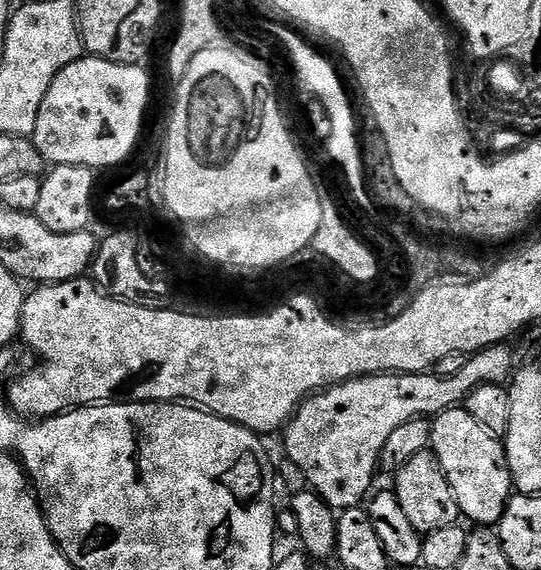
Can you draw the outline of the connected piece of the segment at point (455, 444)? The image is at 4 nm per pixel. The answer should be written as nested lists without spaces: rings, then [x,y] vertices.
[[[464,406],[448,408],[432,421],[431,451],[437,455],[439,466],[459,502],[464,519],[474,520],[477,526],[496,526],[507,510],[507,502],[515,494],[515,481],[498,433],[487,430]]]

